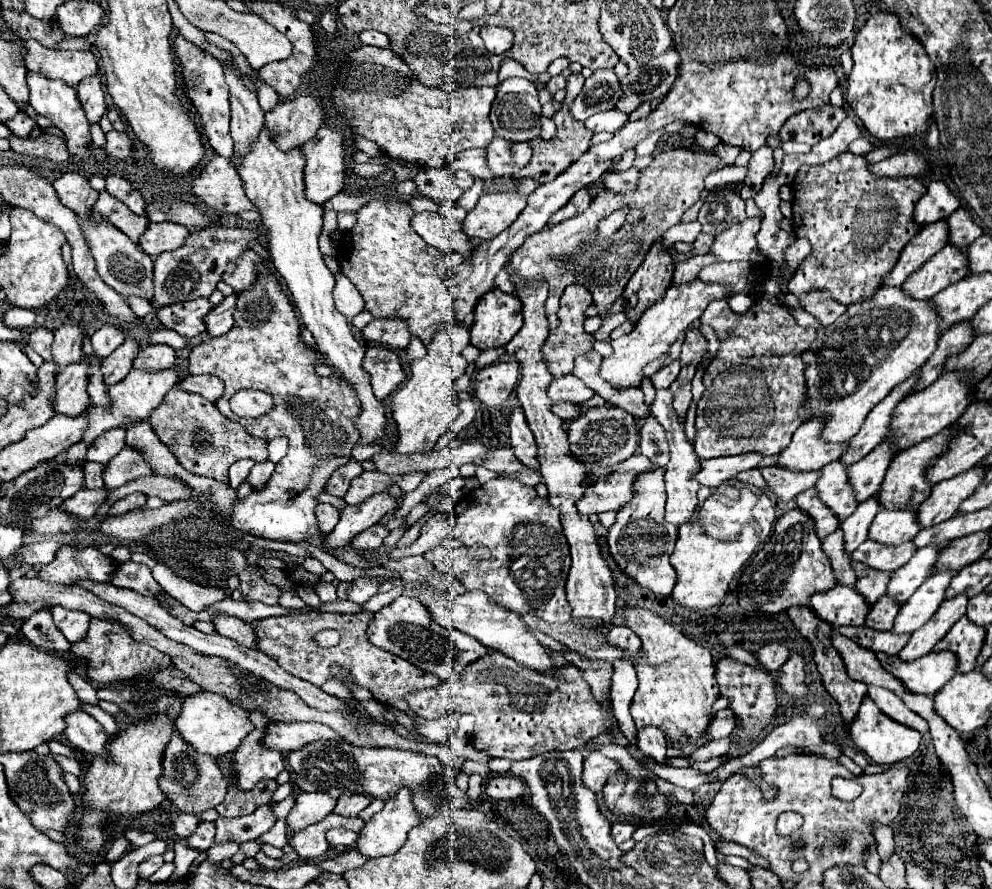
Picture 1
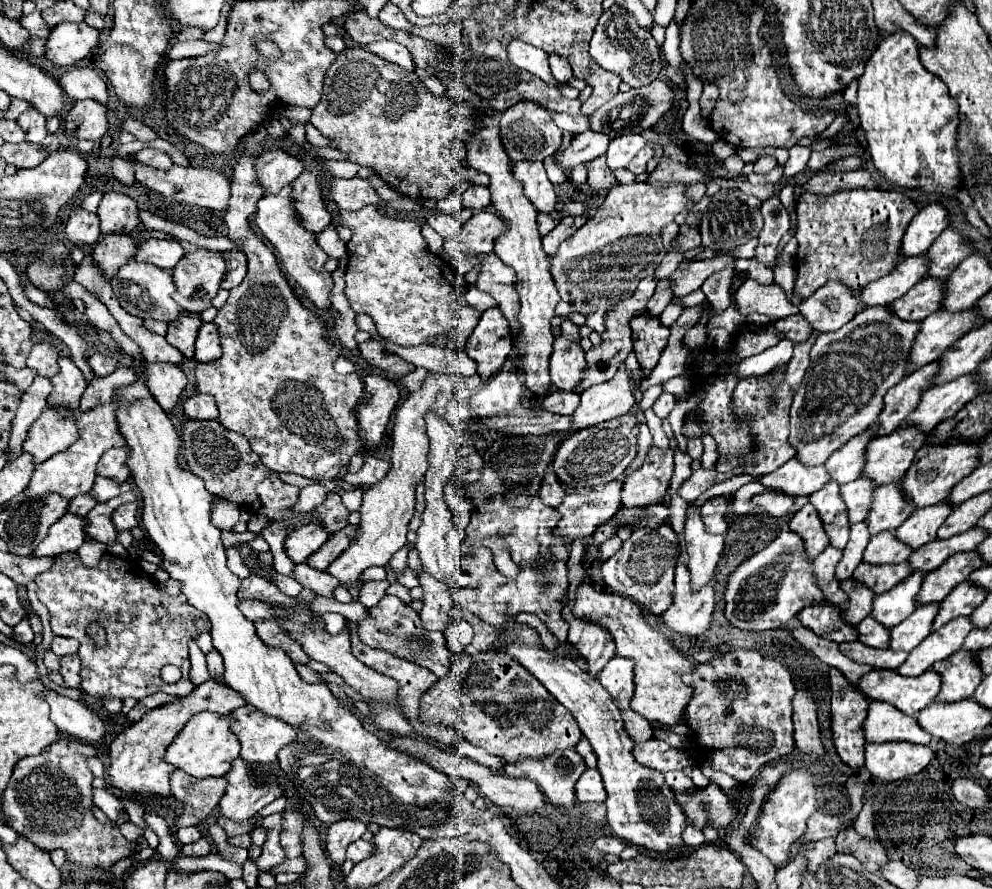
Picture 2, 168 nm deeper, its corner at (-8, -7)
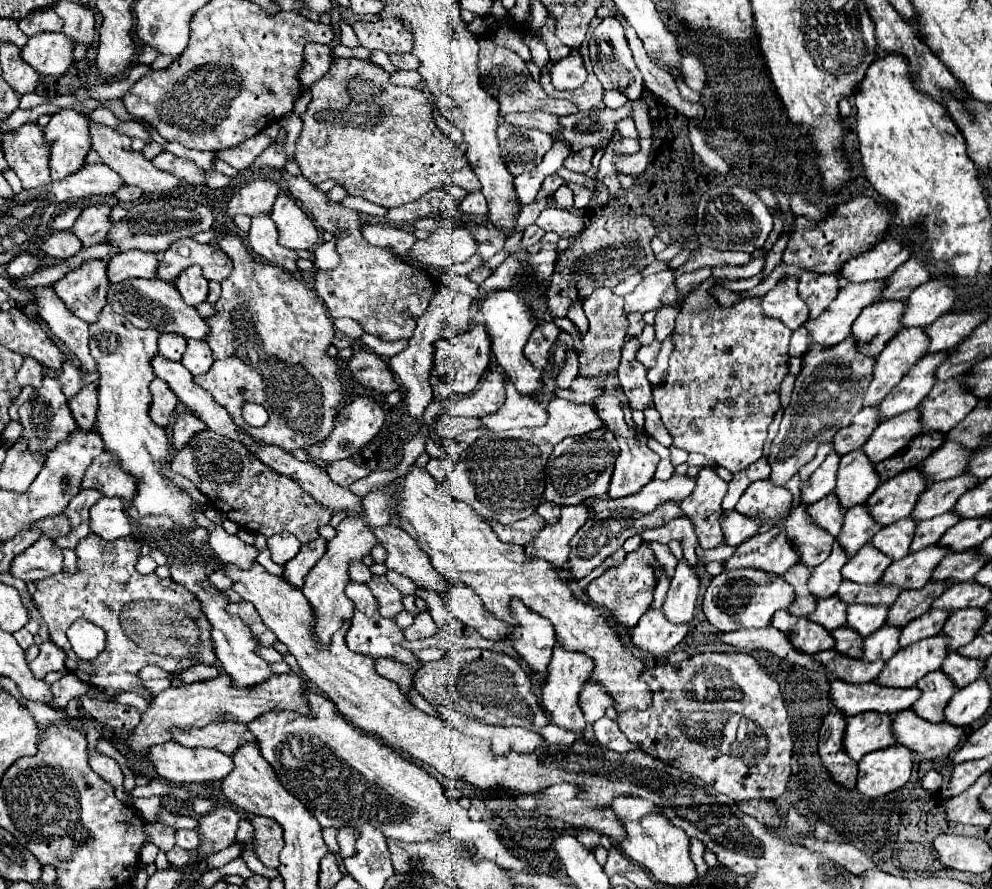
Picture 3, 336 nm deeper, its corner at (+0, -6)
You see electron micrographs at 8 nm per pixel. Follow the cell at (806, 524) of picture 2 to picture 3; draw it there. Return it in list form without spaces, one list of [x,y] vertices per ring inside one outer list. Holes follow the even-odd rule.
[[[774,525],[766,533],[754,535],[752,539],[738,545],[736,553],[726,559],[726,569],[756,567],[770,573],[784,575],[790,567],[800,563],[794,543],[786,535],[784,525]]]

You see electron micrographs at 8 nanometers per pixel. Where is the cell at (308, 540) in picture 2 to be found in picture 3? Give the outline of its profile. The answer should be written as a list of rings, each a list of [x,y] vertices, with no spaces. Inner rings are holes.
[[[280,533],[280,535],[274,535],[268,539],[268,549],[272,551],[272,559],[278,565],[286,565],[292,557],[296,557],[300,547],[302,547],[302,543],[290,533]]]

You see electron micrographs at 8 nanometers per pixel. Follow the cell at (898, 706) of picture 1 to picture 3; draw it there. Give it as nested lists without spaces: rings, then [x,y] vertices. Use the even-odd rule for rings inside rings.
[[[860,713],[858,717],[848,719],[846,733],[844,733],[844,749],[854,761],[860,761],[870,751],[878,751],[878,749],[892,747],[892,745],[896,745],[896,739],[894,739],[890,715],[886,715],[886,713]]]

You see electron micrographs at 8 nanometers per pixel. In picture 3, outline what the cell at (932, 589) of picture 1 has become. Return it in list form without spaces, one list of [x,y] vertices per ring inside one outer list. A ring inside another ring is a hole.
[[[884,625],[882,629],[878,629],[878,633],[866,637],[864,639],[864,659],[870,659],[870,661],[892,659],[900,651],[900,643],[898,643],[900,633],[902,633],[902,627]]]

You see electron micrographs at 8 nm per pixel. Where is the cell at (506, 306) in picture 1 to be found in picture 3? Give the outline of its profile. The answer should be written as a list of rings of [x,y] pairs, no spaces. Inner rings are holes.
[[[484,323],[472,325],[468,331],[456,335],[454,339],[438,339],[434,343],[434,369],[430,371],[434,397],[448,399],[454,395],[468,395],[470,391],[474,391],[474,387],[478,385],[482,373],[490,363],[490,353],[492,353],[492,339]],[[436,373],[446,381],[436,381]]]

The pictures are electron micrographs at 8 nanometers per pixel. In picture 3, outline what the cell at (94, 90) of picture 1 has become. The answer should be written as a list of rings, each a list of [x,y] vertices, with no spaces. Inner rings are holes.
[[[62,109],[56,115],[52,115],[50,123],[44,127],[46,141],[52,143],[52,155],[50,155],[50,171],[52,179],[62,179],[74,171],[78,171],[84,165],[84,157],[90,151],[90,131],[88,131],[90,119],[76,111],[76,109]]]

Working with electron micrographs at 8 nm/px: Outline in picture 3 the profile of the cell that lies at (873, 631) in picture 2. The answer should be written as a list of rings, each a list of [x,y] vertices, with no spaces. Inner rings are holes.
[[[844,625],[836,631],[832,631],[832,637],[836,639],[834,649],[838,649],[840,653],[844,653],[846,657],[862,657],[864,649],[862,649],[862,637],[856,629]]]

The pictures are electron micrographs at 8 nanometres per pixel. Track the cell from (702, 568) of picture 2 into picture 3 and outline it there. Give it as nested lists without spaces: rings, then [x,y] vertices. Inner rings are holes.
[[[682,559],[676,565],[674,577],[668,589],[668,597],[662,605],[662,611],[666,613],[666,617],[674,623],[692,621],[696,599],[698,599],[698,589],[700,589],[700,581],[698,581],[696,569],[688,565],[686,559]]]

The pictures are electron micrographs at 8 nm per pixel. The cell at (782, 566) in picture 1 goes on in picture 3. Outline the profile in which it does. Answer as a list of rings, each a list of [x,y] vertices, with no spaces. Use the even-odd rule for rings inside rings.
[[[732,569],[716,575],[704,595],[702,611],[708,621],[722,633],[742,627],[766,627],[778,609],[788,609],[794,603],[794,587],[774,573],[762,569]]]

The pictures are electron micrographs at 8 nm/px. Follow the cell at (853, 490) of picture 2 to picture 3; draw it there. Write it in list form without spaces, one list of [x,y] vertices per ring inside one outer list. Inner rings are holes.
[[[830,493],[830,495],[822,497],[822,501],[816,501],[814,505],[810,505],[808,513],[830,535],[838,537],[838,533],[842,531],[842,521],[844,521],[846,509],[840,505],[836,493]]]

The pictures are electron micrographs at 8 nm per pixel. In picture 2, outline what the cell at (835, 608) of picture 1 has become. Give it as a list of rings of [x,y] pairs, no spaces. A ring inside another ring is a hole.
[[[816,604],[816,606],[806,606],[798,612],[796,616],[802,626],[808,630],[814,630],[814,634],[832,640],[836,644],[840,642],[852,642],[858,638],[858,632],[854,626],[848,626],[840,618],[840,608],[828,606],[828,604]]]

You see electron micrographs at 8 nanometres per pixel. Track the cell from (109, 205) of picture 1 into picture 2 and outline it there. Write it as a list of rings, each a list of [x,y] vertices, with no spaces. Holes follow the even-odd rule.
[[[106,234],[100,236],[92,254],[94,262],[102,266],[102,274],[110,280],[136,254],[136,242],[128,234]]]

